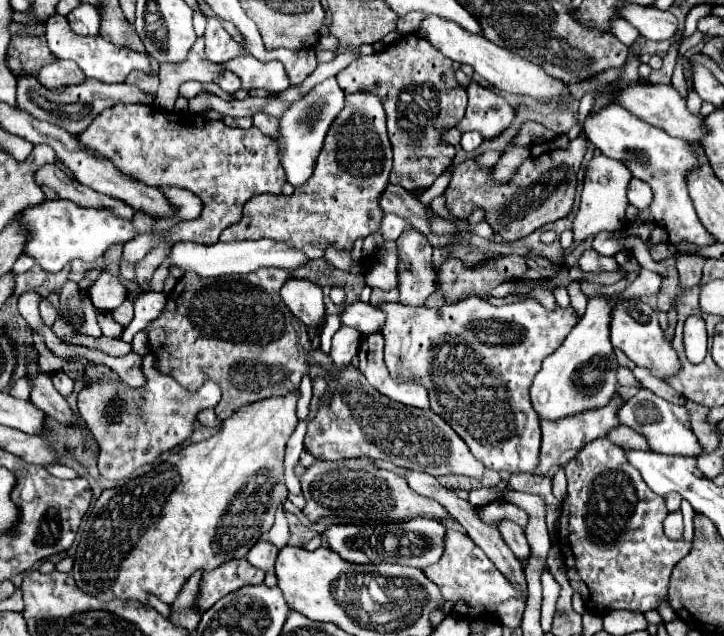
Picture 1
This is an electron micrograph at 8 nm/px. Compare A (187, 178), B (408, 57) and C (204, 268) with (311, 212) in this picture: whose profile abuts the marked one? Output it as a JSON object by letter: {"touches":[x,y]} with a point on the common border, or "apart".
{"A":{"touches":[242,211]},"B":{"touches":[385,124]},"C":{"touches":[273,240]}}

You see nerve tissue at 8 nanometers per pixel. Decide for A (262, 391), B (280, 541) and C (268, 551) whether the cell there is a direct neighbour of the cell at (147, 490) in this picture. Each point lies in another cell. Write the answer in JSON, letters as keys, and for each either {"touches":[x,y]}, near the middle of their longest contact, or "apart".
{"A":{"touches":[259,399]},"B":{"touches":[273,521]},"C":{"touches":[251,547]}}

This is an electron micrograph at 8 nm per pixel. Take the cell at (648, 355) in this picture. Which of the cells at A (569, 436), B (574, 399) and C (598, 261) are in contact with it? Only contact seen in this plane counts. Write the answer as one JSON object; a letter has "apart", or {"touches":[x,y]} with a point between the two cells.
{"A":"apart","B":{"touches":[608,325]},"C":"apart"}

